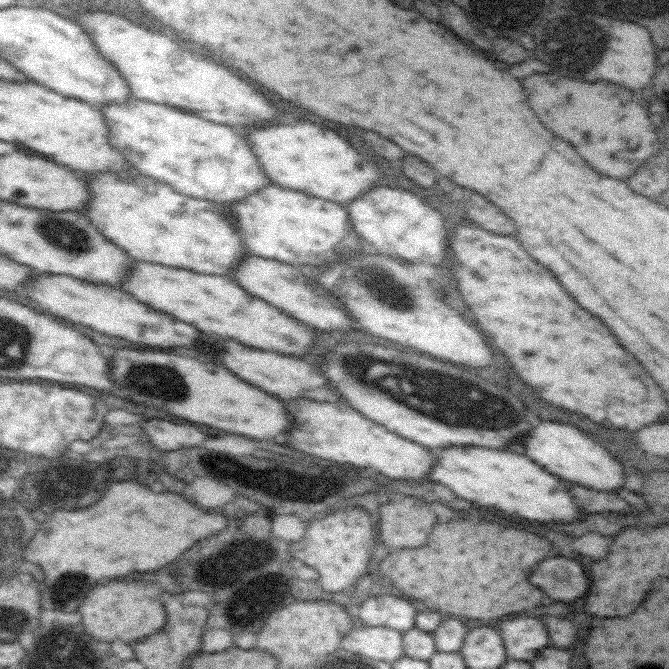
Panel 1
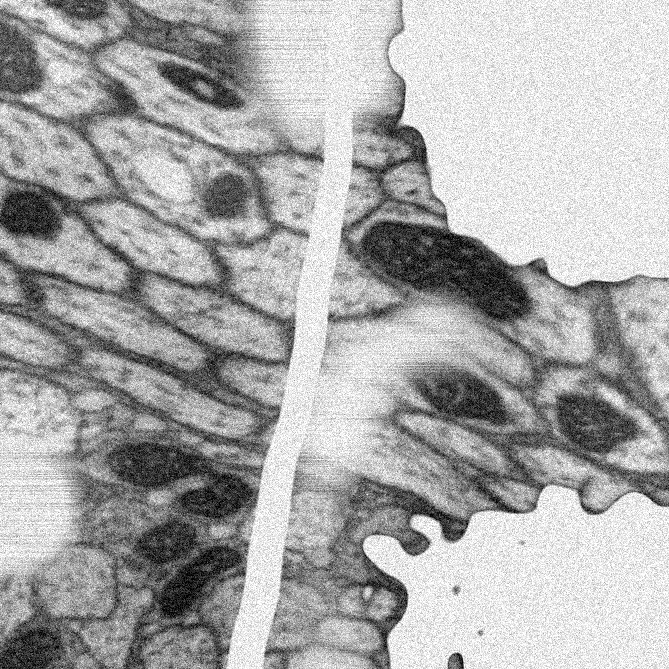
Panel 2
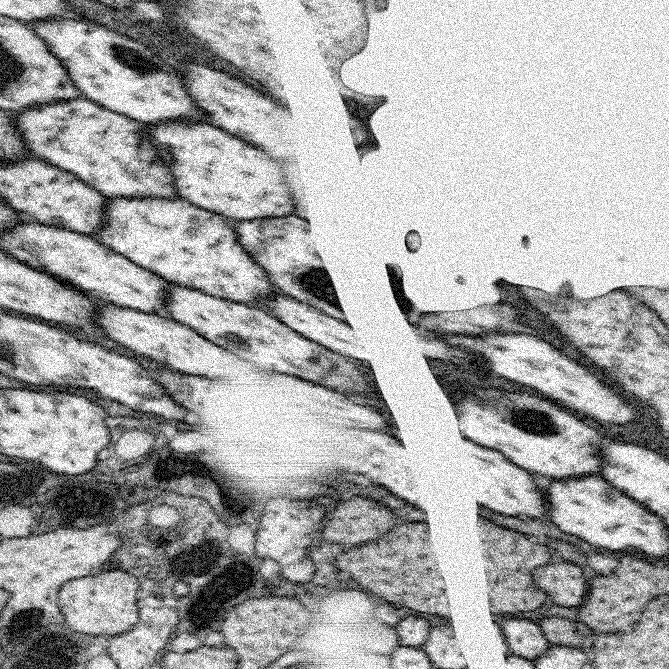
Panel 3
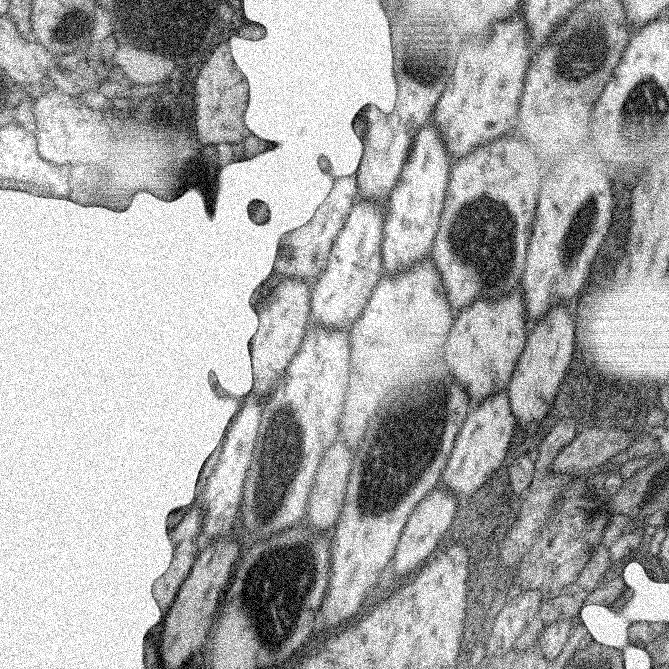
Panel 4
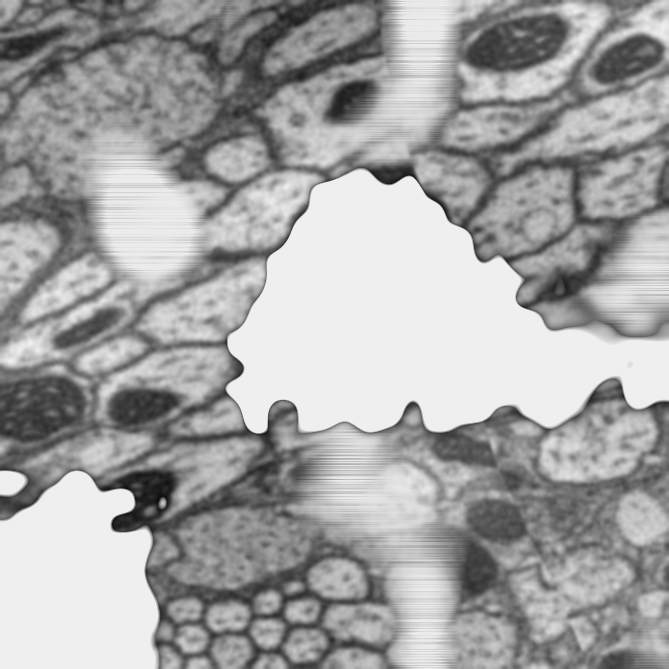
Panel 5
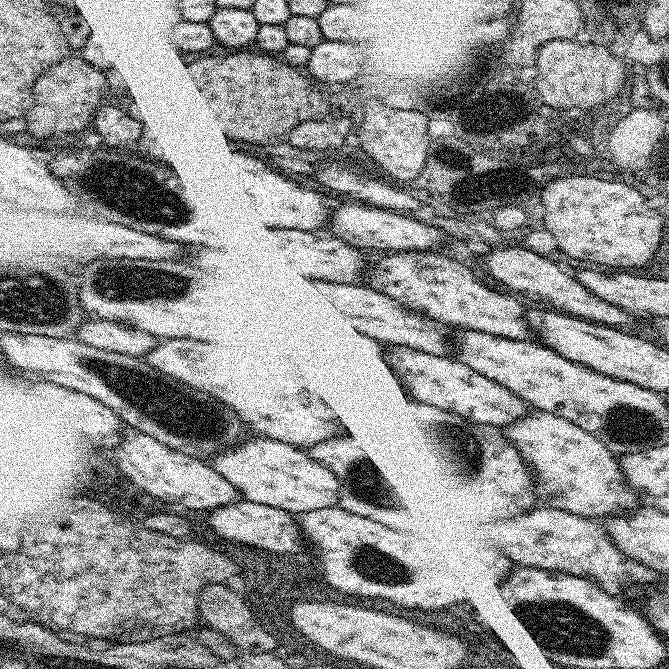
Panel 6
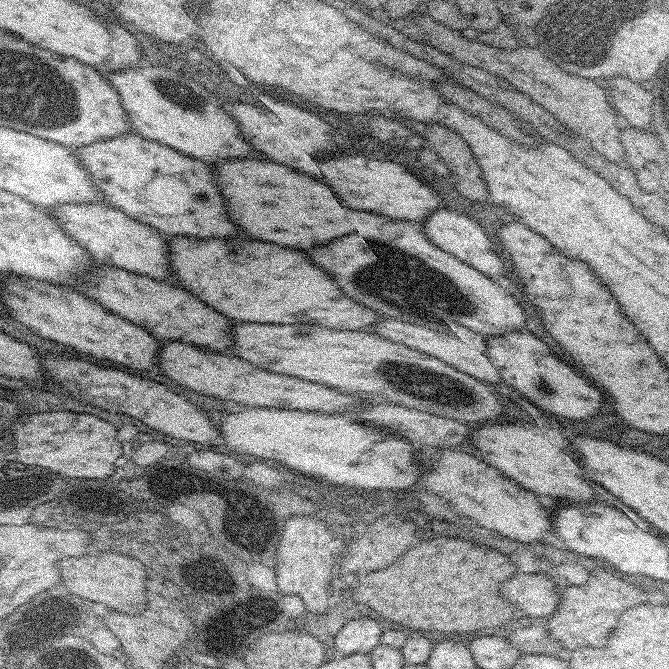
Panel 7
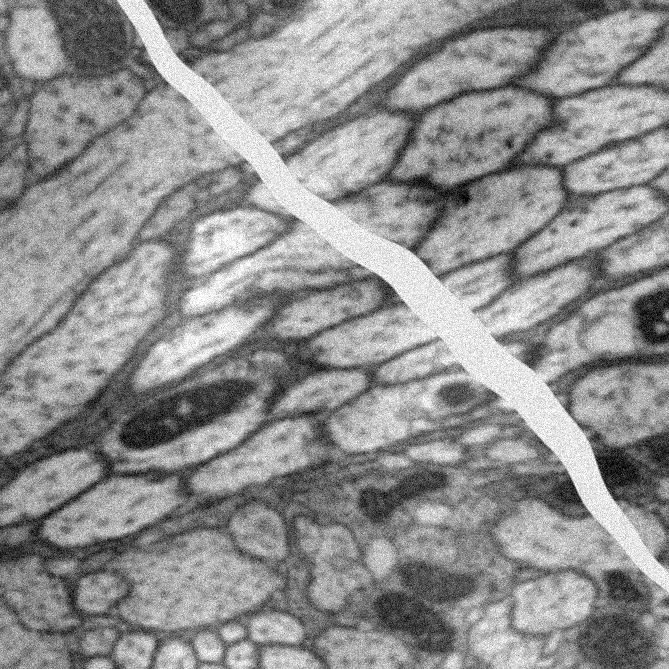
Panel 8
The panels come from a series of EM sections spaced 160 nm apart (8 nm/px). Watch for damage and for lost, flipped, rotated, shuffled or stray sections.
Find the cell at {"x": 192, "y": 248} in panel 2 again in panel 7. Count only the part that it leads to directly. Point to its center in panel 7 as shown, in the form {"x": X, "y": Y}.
{"x": 109, "y": 236}

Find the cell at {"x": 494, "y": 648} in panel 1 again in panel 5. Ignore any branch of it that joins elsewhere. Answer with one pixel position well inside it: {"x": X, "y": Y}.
{"x": 233, "y": 616}

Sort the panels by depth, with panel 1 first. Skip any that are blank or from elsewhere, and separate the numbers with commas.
1, 8, 3, 7, 2, 4, 6, 5

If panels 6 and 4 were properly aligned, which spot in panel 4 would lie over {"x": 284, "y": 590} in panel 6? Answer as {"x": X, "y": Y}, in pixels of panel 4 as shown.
{"x": 595, "y": 394}

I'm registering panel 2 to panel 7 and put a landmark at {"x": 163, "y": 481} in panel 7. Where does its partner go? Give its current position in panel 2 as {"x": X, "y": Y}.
{"x": 138, "y": 461}

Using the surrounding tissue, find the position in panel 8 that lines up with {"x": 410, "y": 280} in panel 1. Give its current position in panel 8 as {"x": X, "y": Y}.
{"x": 243, "y": 279}

